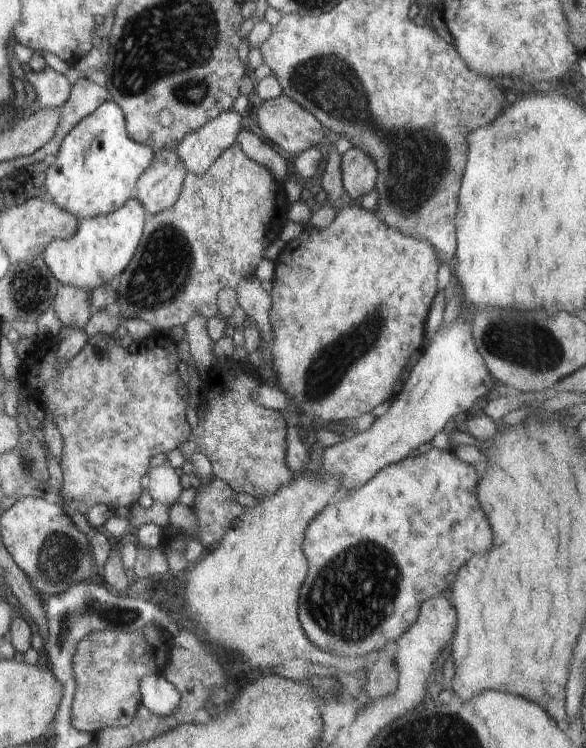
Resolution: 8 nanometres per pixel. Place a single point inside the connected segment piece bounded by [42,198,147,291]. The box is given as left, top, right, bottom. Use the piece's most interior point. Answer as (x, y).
(103, 246)

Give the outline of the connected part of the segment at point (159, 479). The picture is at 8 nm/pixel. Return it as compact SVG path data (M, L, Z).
M169 463L149 469L148 490L154 501L172 506L182 494L178 474Z

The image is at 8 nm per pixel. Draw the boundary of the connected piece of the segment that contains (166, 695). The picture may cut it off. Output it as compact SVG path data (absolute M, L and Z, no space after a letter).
M162 672L145 674L139 682L141 704L151 716L166 716L180 702L180 693Z

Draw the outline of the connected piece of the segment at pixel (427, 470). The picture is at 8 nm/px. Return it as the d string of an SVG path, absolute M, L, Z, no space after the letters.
M433 448L429 452L420 453L414 458L406 457L403 461L385 466L375 477L358 490L349 495L341 492L336 502L327 506L320 514L317 514L307 526L302 541L302 552L308 563L308 576L306 576L299 592L299 619L310 642L320 650L331 655L364 657L368 653L384 650L388 642L397 640L417 621L420 607L429 599L438 597L446 588L454 582L456 570L466 564L474 554L486 554L492 548L492 532L488 526L488 518L480 510L480 504L476 500L476 486L478 486L480 474L474 466L466 464L459 459L452 448Z

